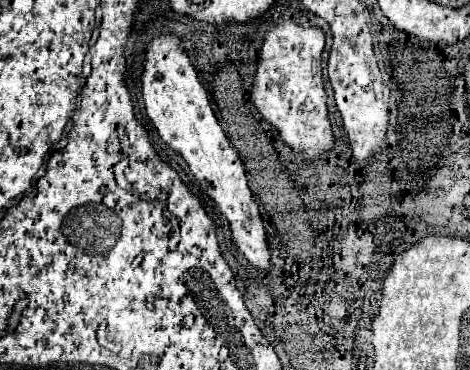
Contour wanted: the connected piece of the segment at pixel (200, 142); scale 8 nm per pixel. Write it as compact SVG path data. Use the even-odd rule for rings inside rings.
M164 34L158 36L150 42L150 50L146 52L146 62L144 62L144 74L142 74L142 94L144 94L144 102L146 102L146 112L152 120L152 124L156 126L160 138L172 146L176 152L182 154L182 158L186 160L186 164L190 166L192 174L196 176L196 180L200 180L200 184L204 186L204 190L208 192L208 196L216 202L216 206L220 208L220 212L228 218L234 218L234 228L230 224L232 230L232 238L236 248L260 270L260 272L268 272L270 270L270 250L268 250L268 242L266 242L266 232L264 232L264 224L262 224L262 216L260 210L252 198L252 192L248 188L248 180L246 180L246 172L244 172L244 164L238 158L236 150L230 146L226 134L222 132L222 126L218 124L212 108L210 108L210 100L208 94L204 90L204 86L198 82L196 70L192 68L180 40L172 34Z

